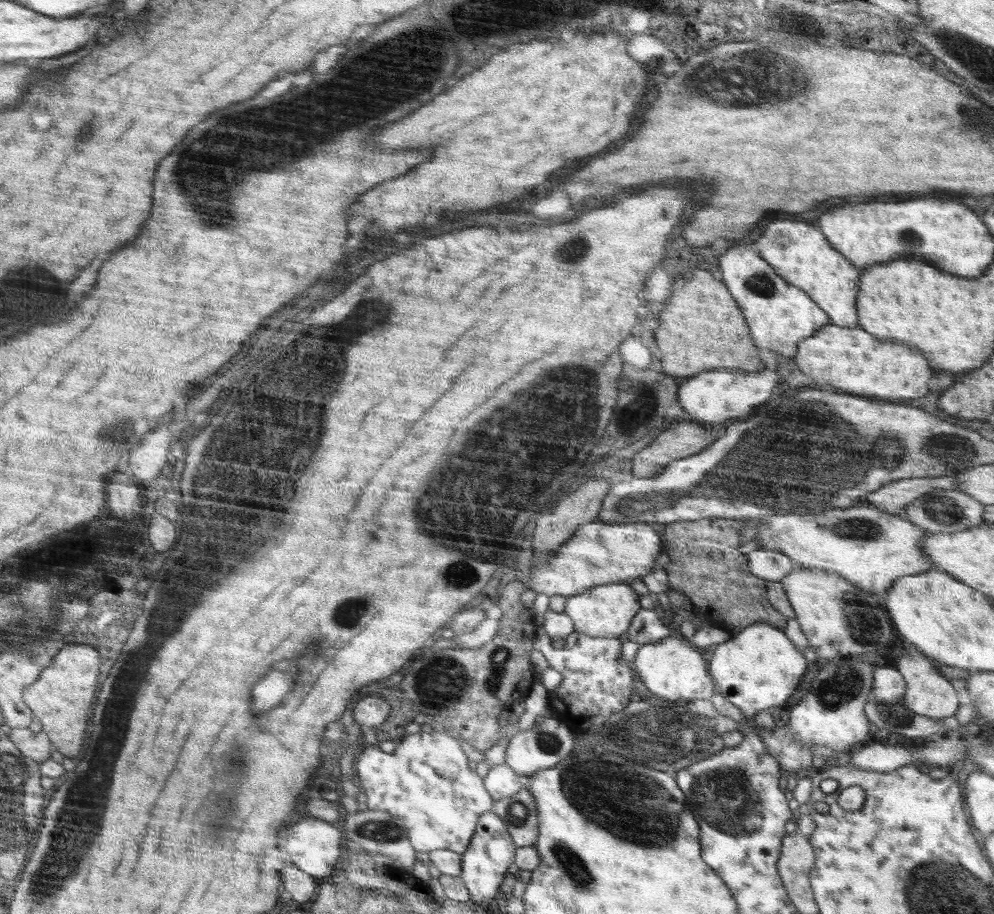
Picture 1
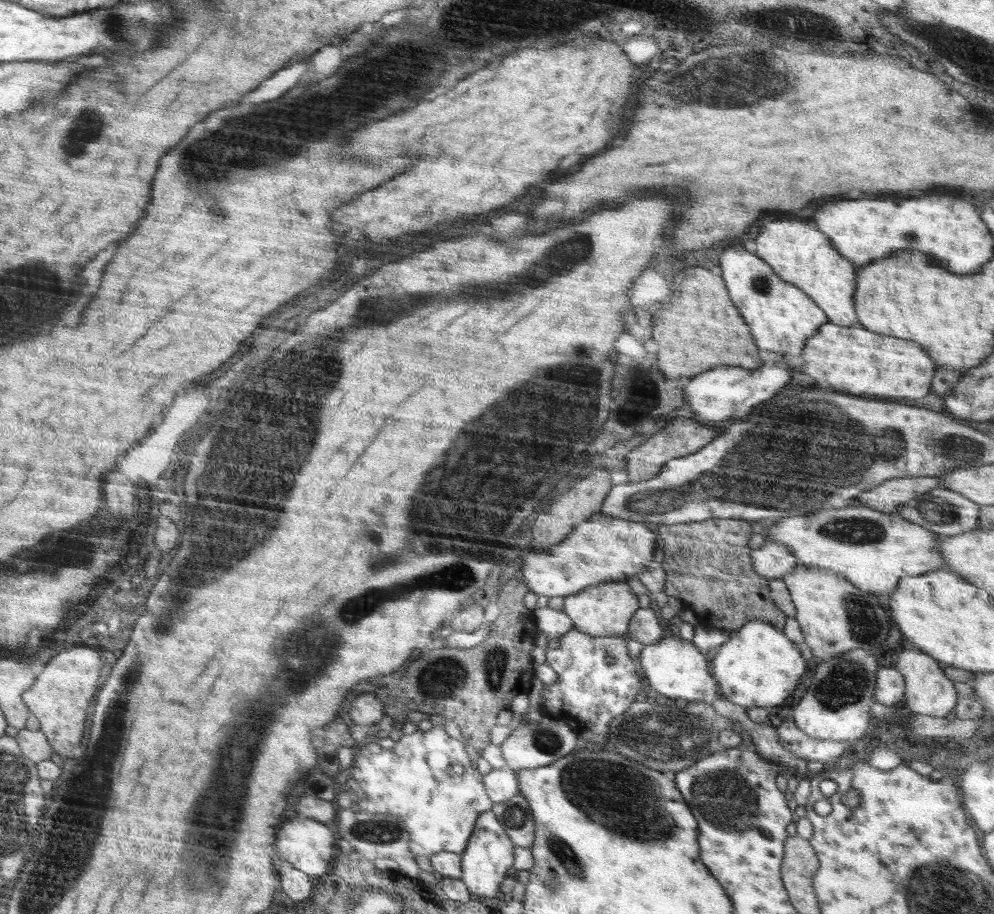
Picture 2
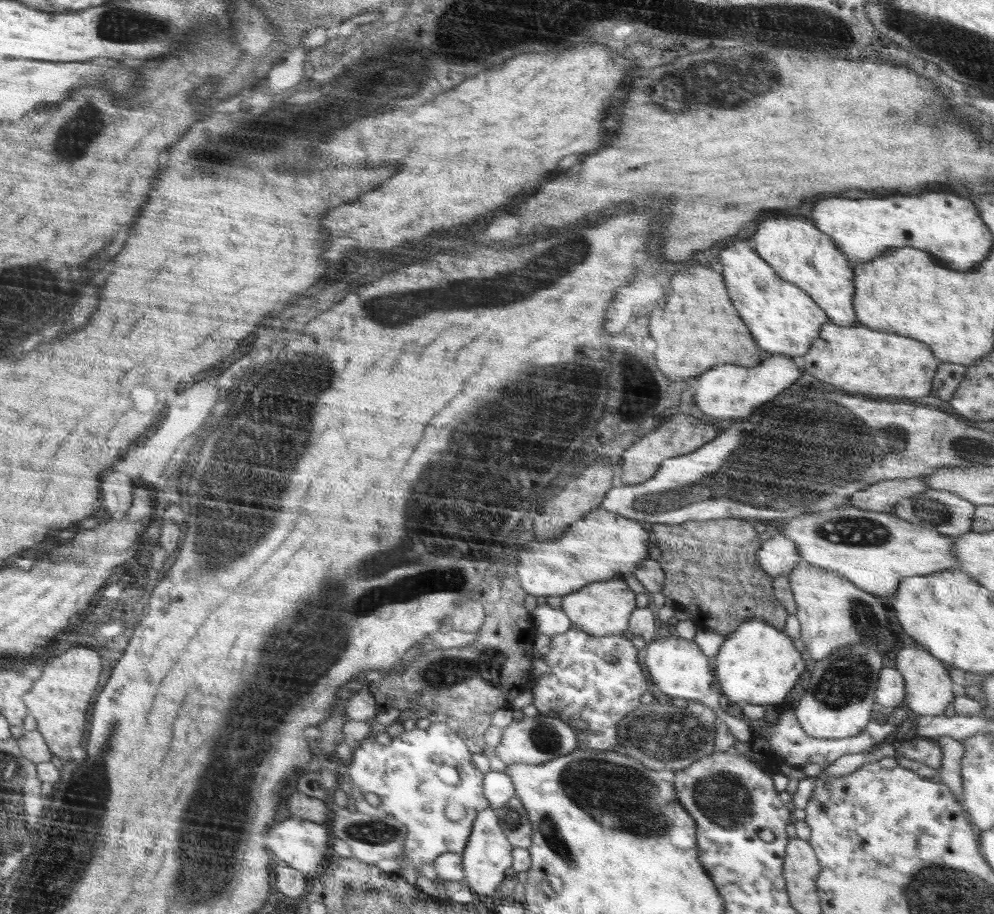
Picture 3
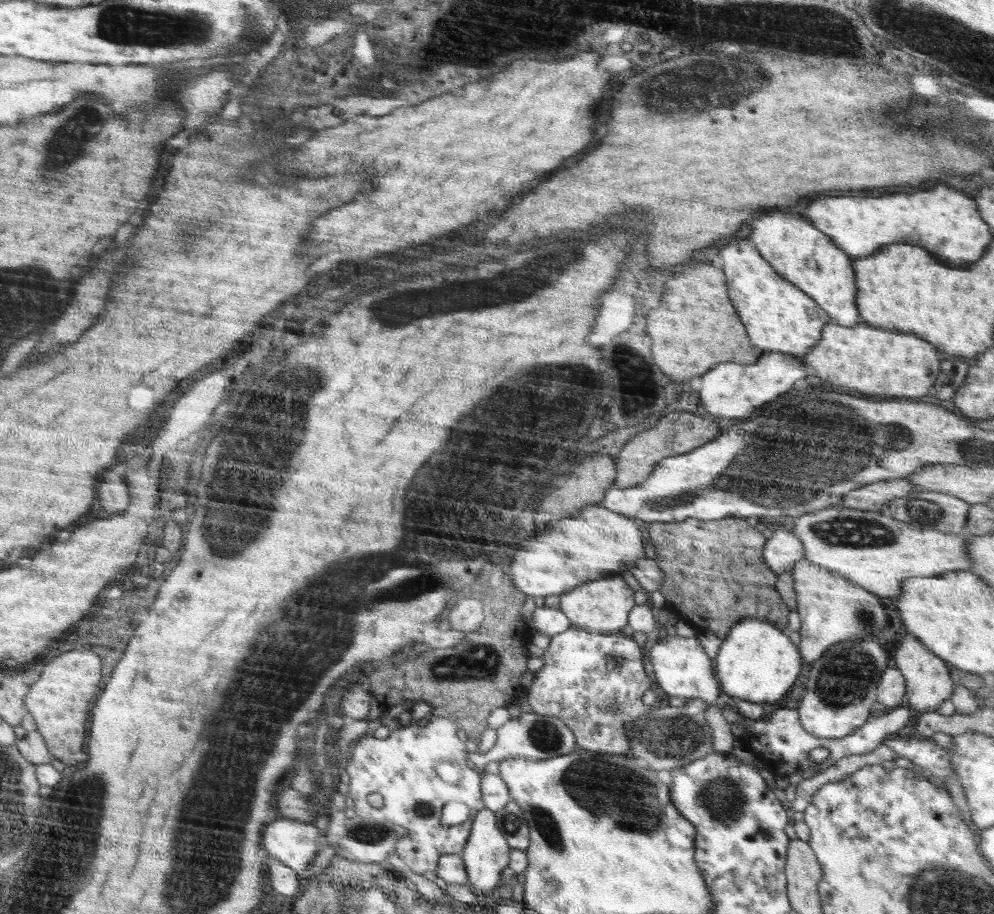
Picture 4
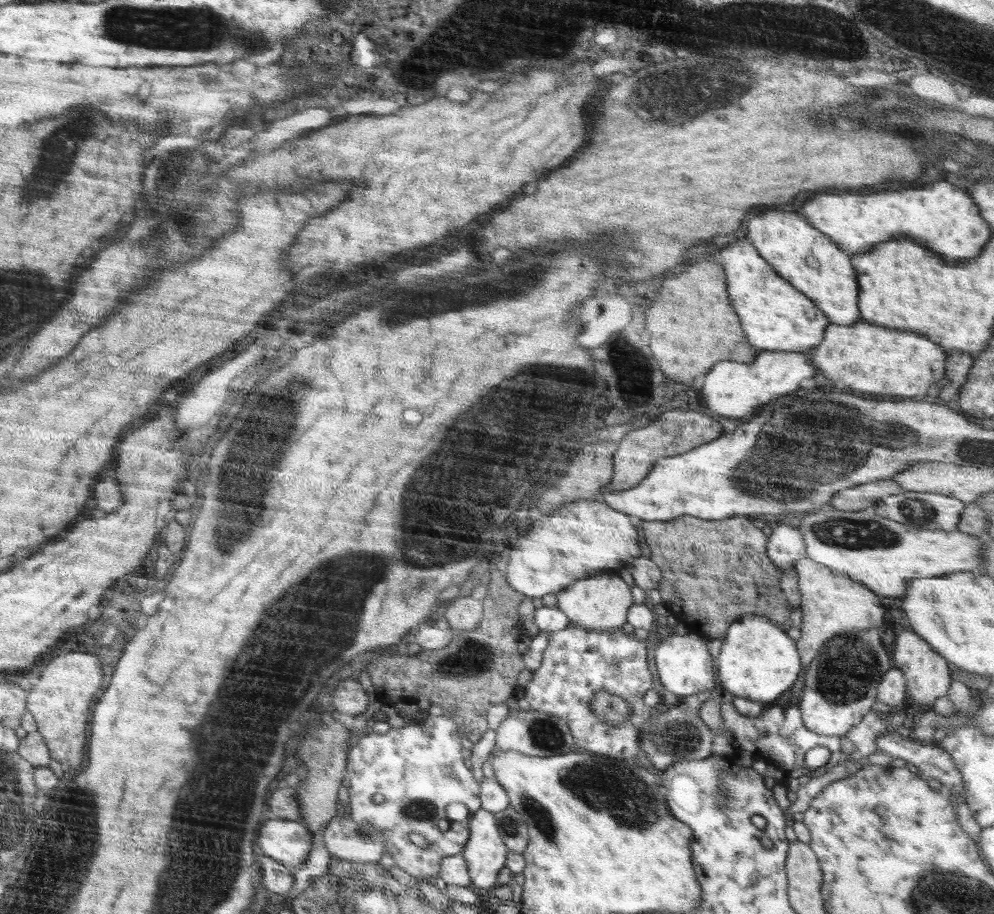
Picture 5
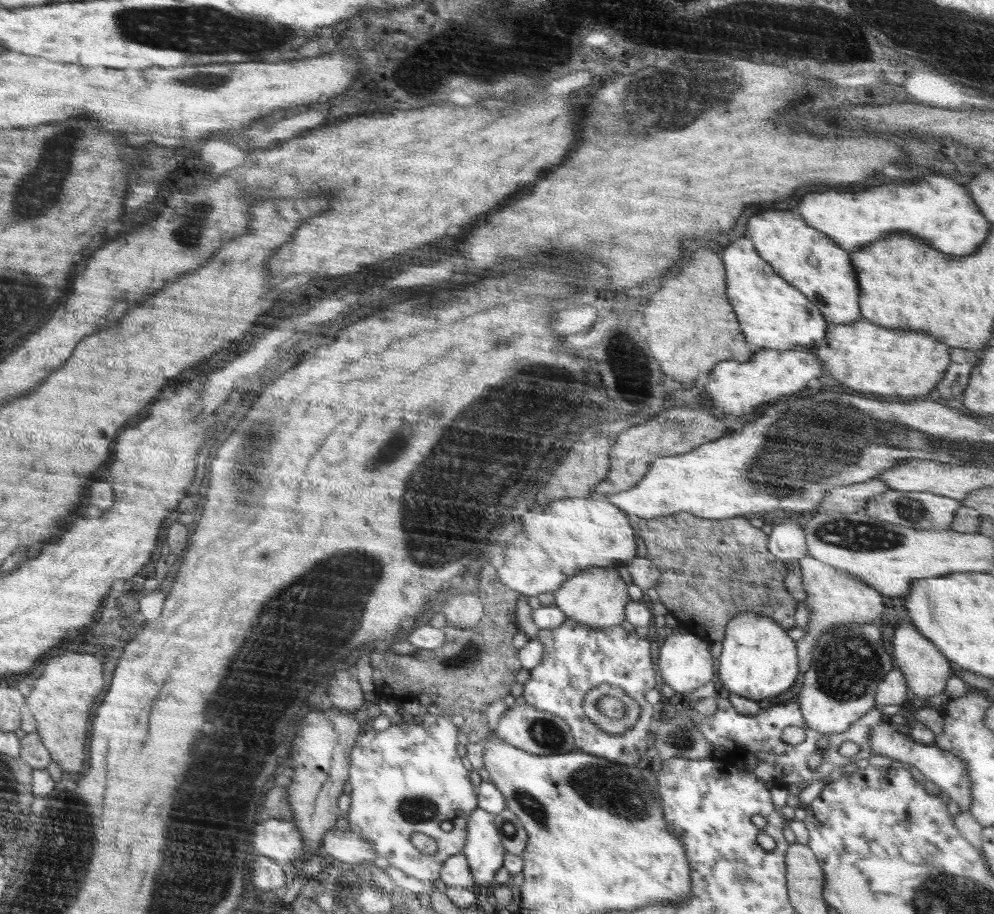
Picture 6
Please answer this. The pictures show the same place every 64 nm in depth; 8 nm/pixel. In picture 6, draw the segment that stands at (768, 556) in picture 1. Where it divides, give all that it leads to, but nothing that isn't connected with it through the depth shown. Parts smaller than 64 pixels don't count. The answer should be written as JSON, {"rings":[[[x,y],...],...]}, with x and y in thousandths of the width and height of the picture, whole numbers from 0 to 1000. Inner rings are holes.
{"rings":[[[787,571],[779,575],[772,594],[773,603],[789,617],[804,615],[812,608],[812,596],[807,573]]]}

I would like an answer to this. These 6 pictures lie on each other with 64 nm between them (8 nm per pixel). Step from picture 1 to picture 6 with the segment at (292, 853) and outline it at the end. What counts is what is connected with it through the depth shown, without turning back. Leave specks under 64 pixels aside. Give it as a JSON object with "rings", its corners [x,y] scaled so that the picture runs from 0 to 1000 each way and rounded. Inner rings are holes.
{"rings":[[[274,895],[262,899],[260,904],[256,904],[252,921],[254,934],[270,937],[278,941],[282,949],[304,939],[306,932],[302,907],[296,903],[296,898],[288,896]]]}

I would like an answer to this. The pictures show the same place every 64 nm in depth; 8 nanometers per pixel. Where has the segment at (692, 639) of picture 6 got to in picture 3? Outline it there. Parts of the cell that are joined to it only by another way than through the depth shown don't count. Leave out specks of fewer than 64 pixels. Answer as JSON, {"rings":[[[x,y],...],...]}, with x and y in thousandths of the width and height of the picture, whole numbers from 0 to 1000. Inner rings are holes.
{"rings":[[[670,696],[670,698],[666,698],[666,702],[657,701],[653,707],[650,707],[650,718],[648,718],[648,726],[652,731],[652,737],[656,743],[655,747],[664,757],[668,757],[676,765],[689,764],[691,767],[702,767],[713,772],[741,810],[745,812],[758,811],[756,795],[748,788],[733,782],[724,772],[724,768],[722,768],[726,759],[724,748],[712,724],[713,720],[707,716],[698,700],[678,696]]]}

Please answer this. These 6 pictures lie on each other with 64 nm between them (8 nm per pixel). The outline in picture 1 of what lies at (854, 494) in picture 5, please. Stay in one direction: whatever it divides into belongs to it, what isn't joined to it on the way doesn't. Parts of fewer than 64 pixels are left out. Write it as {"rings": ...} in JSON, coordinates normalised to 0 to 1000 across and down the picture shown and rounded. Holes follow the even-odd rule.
{"rings":[[[962,520],[945,521],[945,522],[914,522],[911,524],[895,527],[881,538],[875,538],[871,542],[870,551],[879,553],[885,558],[891,559],[897,563],[909,563],[909,556],[926,545],[929,540],[946,535],[964,534],[964,522]]]}

